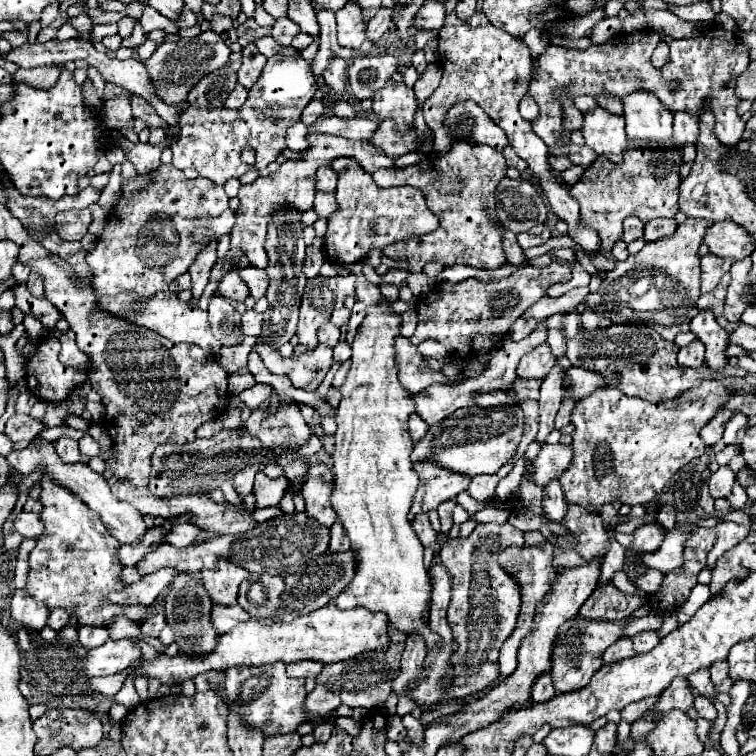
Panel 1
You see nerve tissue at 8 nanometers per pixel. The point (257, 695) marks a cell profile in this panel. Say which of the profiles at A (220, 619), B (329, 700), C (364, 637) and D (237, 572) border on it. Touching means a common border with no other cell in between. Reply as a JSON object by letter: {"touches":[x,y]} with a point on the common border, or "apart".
{"A":"apart","B":{"touches":[313,713]},"C":{"touches":[257,666]},"D":"apart"}

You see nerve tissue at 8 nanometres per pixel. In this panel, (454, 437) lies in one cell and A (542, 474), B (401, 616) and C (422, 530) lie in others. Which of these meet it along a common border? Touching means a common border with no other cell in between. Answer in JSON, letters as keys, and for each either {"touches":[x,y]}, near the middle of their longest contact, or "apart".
{"A":"apart","B":{"touches":[411,453]},"C":"apart"}

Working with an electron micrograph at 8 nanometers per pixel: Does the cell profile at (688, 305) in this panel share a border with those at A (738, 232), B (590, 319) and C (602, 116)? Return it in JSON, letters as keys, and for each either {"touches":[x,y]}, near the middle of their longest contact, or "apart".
{"A":{"touches":[705,232]},"B":{"touches":[599,314]},"C":"apart"}

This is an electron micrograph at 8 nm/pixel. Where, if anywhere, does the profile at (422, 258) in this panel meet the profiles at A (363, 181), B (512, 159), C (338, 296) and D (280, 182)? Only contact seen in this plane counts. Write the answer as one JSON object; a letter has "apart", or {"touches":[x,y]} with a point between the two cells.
{"A":{"touches":[425,204]},"B":{"touches":[504,159]},"C":"apart","D":{"touches":[383,167]}}

